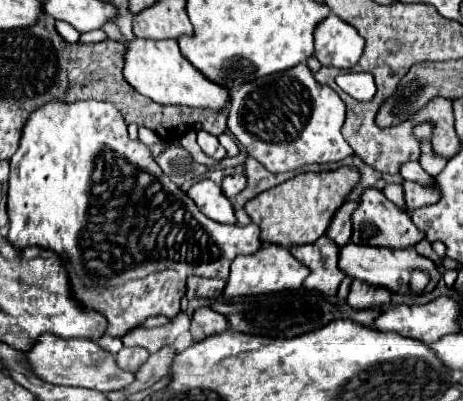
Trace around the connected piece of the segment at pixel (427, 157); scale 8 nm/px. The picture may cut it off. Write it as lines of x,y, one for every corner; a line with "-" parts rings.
430,140
422,141
420,143
421,155
419,163
421,167
432,177
438,177
447,164
447,160
440,157
433,149

